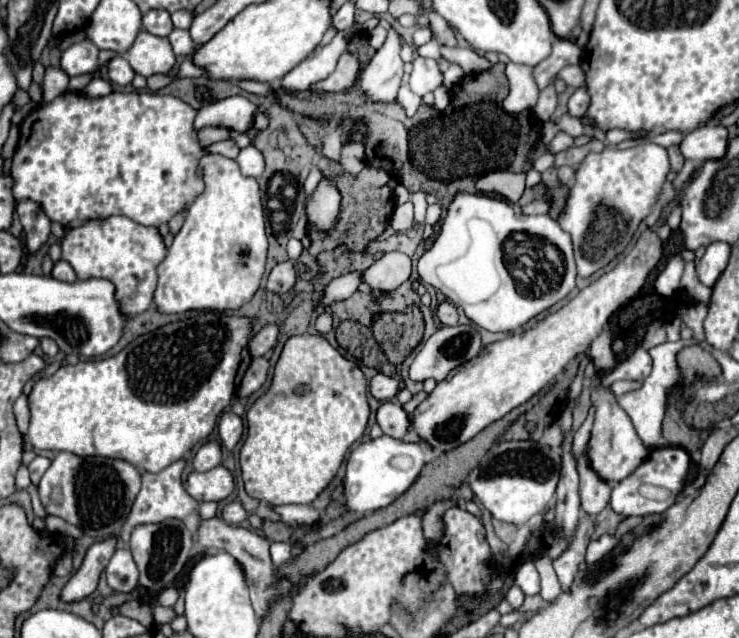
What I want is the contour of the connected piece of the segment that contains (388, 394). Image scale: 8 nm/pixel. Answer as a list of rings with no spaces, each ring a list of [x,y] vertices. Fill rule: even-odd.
[[[376,374],[372,380],[370,380],[370,392],[376,400],[380,402],[386,402],[386,400],[394,400],[394,396],[398,394],[398,380],[390,378],[390,376],[384,376],[384,374]]]

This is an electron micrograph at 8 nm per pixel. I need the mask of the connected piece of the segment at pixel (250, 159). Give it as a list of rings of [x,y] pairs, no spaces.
[[[254,144],[242,148],[240,154],[238,154],[238,158],[236,158],[236,162],[238,162],[242,174],[244,174],[244,176],[252,176],[252,178],[262,176],[262,172],[264,172],[264,164],[266,164],[262,152],[260,152]]]

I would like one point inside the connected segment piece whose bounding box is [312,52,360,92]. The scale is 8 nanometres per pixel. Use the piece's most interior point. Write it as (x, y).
(346, 72)

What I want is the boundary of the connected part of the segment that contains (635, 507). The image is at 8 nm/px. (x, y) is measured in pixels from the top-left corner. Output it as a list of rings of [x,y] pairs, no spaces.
[[[664,446],[664,448],[654,448],[648,458],[624,480],[620,480],[612,488],[612,498],[610,506],[614,512],[622,516],[648,516],[648,514],[662,514],[668,510],[680,492],[684,490],[684,482],[688,476],[690,468],[690,456],[684,448],[678,446]]]

